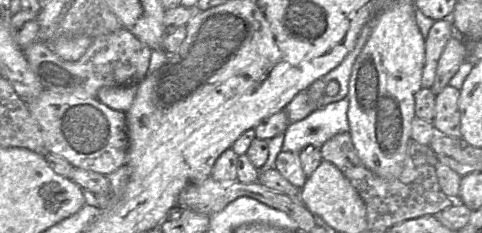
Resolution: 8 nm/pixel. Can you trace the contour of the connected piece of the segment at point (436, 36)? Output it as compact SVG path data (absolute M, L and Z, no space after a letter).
M451 20L435 21L425 39L425 63L422 70L421 85L431 88L436 76L440 56L449 41L456 34Z

